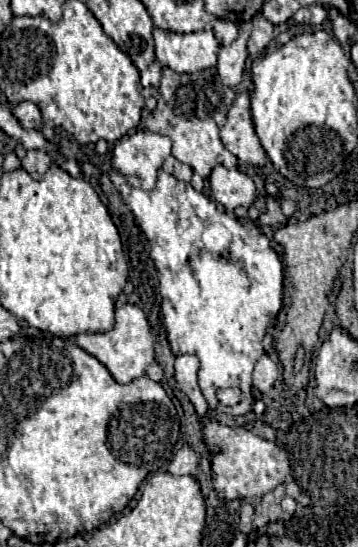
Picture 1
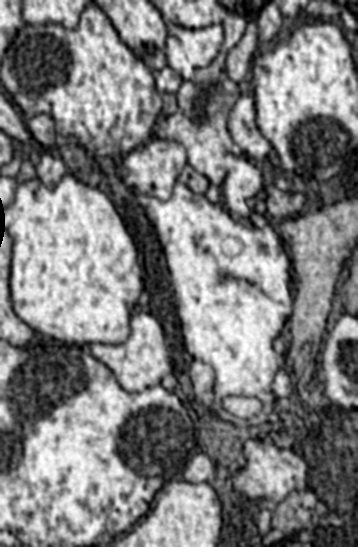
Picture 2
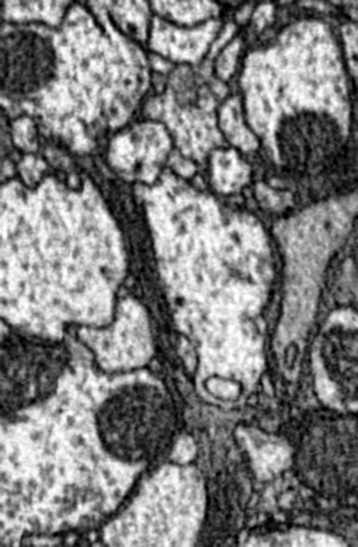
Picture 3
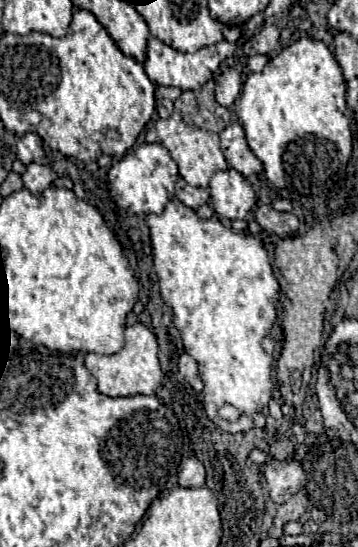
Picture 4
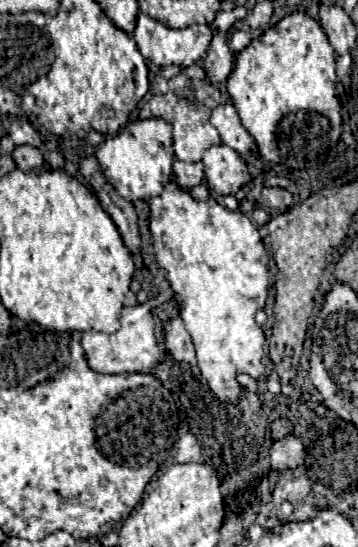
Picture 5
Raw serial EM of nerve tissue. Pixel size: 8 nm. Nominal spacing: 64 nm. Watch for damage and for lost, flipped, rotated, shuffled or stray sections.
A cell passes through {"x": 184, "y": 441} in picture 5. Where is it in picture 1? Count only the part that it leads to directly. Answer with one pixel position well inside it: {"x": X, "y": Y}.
{"x": 186, "y": 462}

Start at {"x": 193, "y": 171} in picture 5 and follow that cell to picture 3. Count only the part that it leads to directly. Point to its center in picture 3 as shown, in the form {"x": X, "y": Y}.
{"x": 185, "y": 168}

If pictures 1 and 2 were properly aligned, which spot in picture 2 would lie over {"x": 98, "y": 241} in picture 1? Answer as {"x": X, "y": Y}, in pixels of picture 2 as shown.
{"x": 114, "y": 250}

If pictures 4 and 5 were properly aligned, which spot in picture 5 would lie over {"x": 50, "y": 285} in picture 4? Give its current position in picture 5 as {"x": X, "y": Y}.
{"x": 46, "y": 264}

